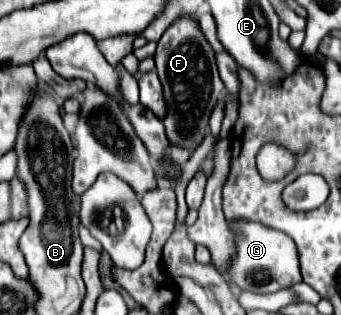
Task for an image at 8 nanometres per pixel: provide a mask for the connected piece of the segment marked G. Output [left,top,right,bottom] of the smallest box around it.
[226,218,302,294]

